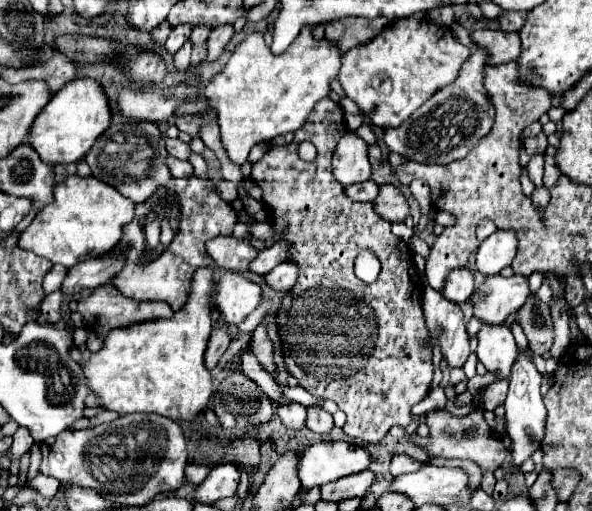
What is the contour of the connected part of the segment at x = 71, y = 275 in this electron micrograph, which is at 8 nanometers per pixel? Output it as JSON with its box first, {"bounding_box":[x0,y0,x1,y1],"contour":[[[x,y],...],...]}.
{"bounding_box":[61,255,123,329],"contour":[[[113,255],[113,257],[83,261],[67,273],[67,277],[61,285],[61,291],[63,291],[61,315],[63,315],[63,321],[69,329],[73,329],[73,323],[71,323],[71,317],[69,317],[69,313],[71,313],[69,303],[71,303],[73,293],[79,293],[81,289],[95,289],[95,287],[111,283],[111,277],[115,277],[115,273],[119,269],[123,269],[123,259],[119,255],[117,257]]]}

